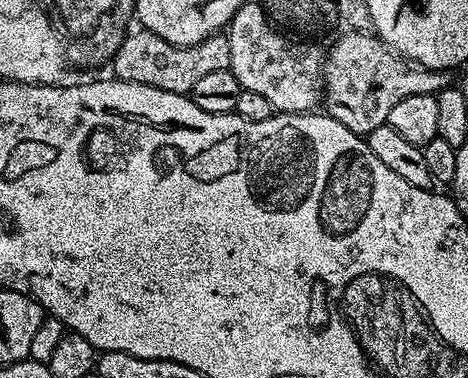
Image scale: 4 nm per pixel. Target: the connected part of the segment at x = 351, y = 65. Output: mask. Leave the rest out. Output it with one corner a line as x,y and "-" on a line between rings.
344,31
344,34
332,46
327,46
326,49
322,105
328,116
338,119
338,123
342,123
342,127
366,135
370,131
374,131
374,127
382,127
388,124
390,110
402,99
406,99
410,95
438,94
449,88
448,77
449,74
445,70
427,69
421,65
415,65
412,61
407,61
405,57
399,57
392,52
392,48
386,42
380,40
371,32

